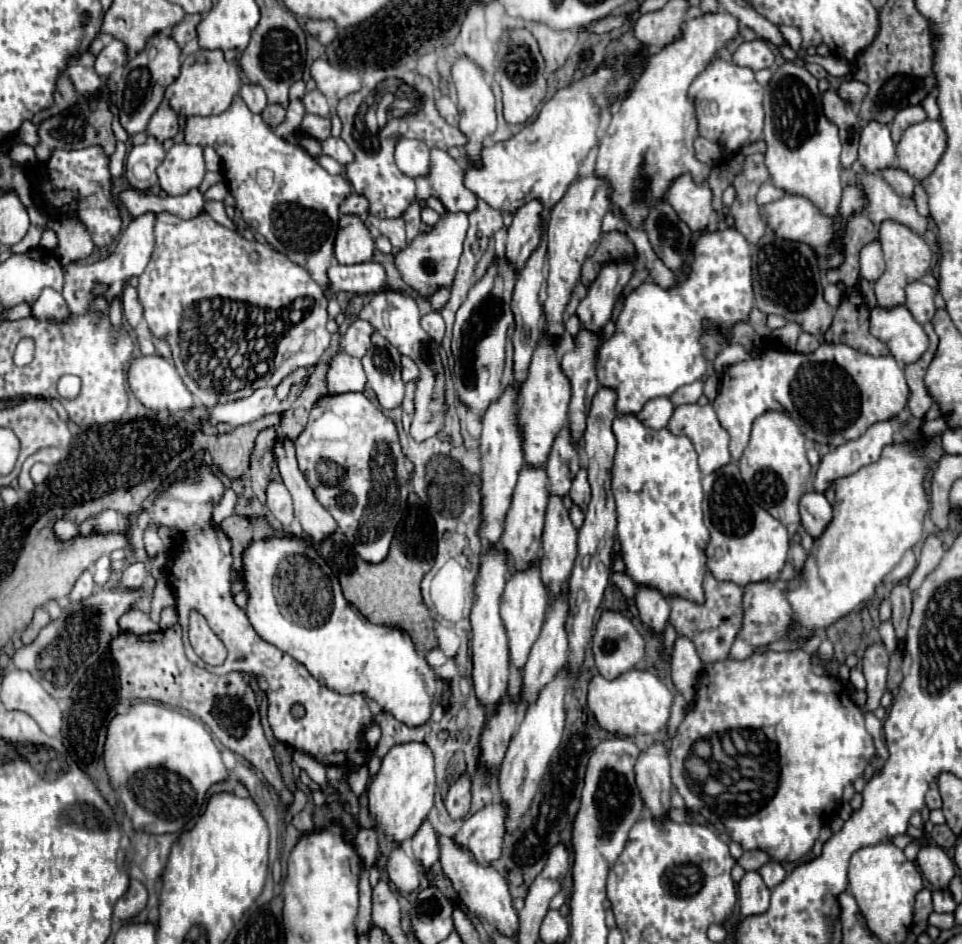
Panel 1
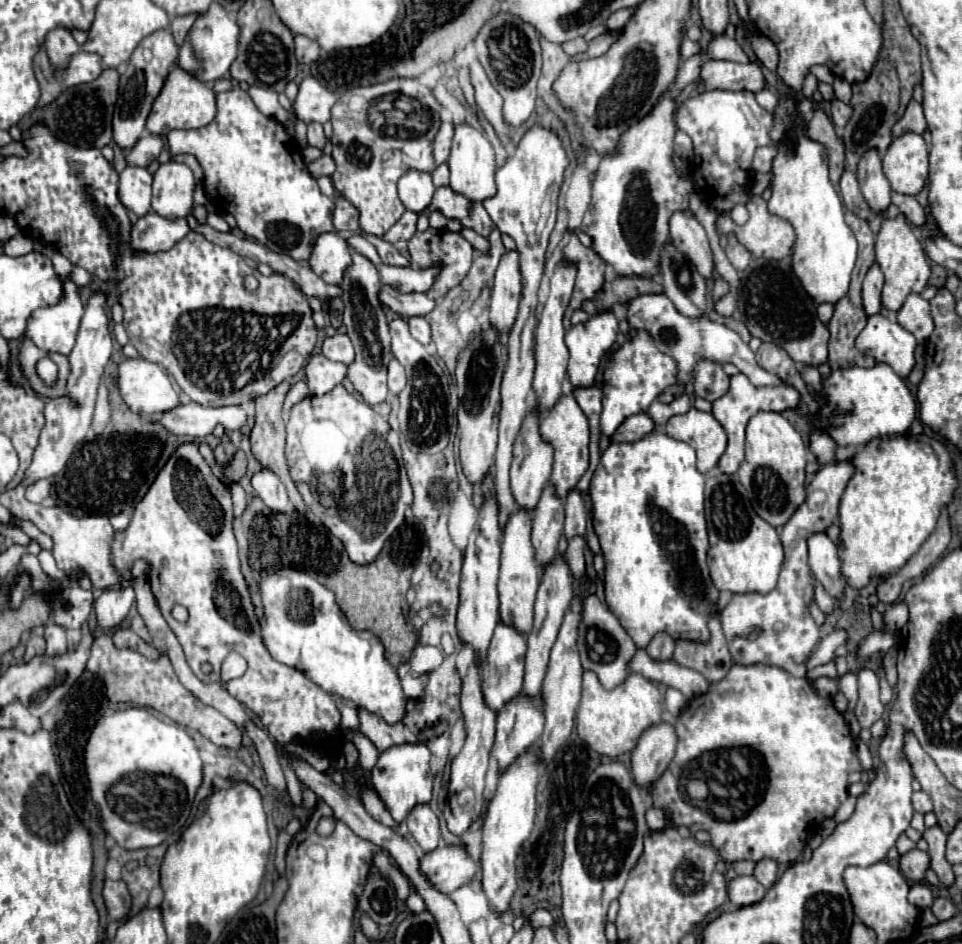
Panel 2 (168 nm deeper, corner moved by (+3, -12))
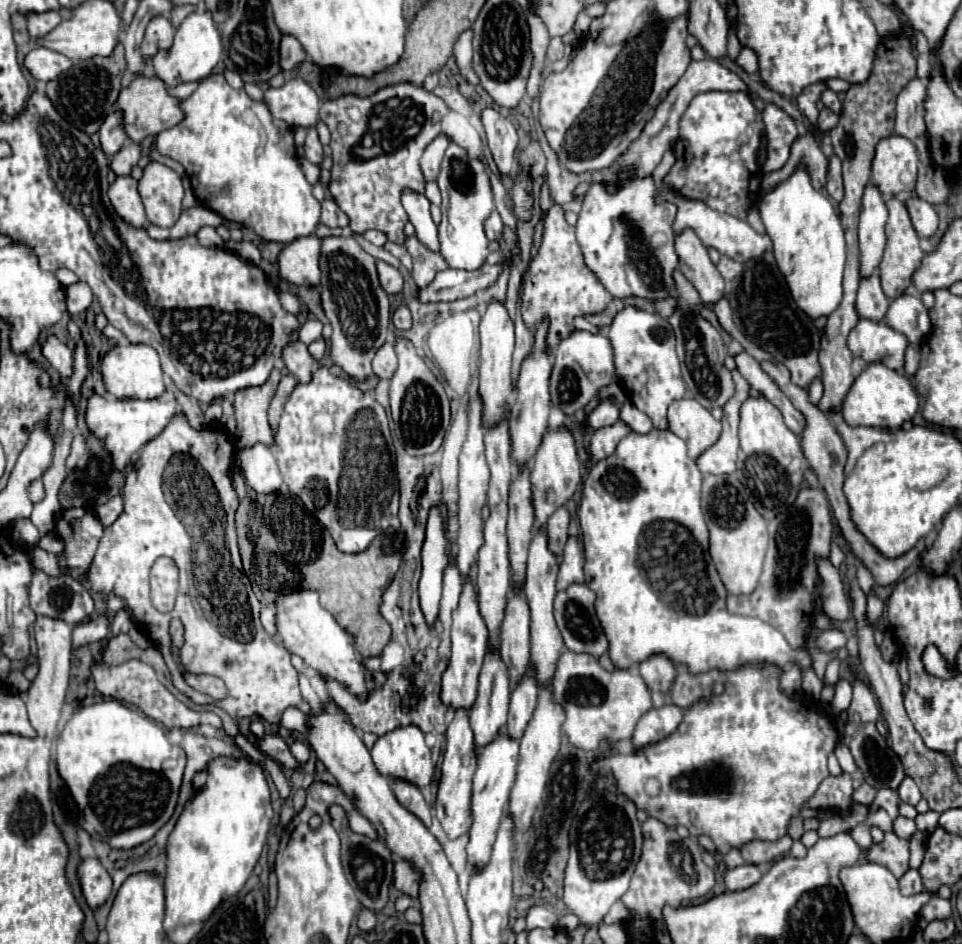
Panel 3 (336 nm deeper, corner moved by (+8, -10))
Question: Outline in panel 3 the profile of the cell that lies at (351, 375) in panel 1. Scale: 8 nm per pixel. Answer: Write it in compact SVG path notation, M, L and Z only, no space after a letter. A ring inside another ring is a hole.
M300 340L286 344L286 348L282 352L282 360L284 360L286 368L290 370L290 374L296 376L296 380L302 384L308 382L312 378L312 372L318 368L318 362L308 354L306 344L302 344Z

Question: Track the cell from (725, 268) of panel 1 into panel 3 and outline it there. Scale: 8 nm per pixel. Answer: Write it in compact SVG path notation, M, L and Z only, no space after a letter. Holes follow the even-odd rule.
M606 400L606 402L602 402L600 406L596 406L596 408L590 412L588 424L590 424L594 430L606 428L606 426L616 424L616 422L620 420L620 418L618 418L618 412L620 412L620 408L618 408L612 400Z

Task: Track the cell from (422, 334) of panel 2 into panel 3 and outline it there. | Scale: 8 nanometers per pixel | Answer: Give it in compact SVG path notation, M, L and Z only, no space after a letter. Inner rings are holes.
M400 304L394 314L392 314L392 324L400 330L408 330L412 326L412 316L410 316L410 310L406 308L406 304Z

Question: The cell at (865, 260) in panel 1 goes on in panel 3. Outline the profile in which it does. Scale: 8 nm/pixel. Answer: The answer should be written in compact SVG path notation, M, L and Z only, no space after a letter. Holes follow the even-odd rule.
M872 274L870 278L864 278L860 282L858 298L856 298L856 310L858 310L860 318L882 322L884 316L886 316L888 306L890 306L890 300L882 292L878 274Z

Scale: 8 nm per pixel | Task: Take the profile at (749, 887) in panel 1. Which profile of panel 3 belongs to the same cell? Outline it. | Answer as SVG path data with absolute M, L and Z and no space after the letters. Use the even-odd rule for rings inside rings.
M744 864L738 868L732 868L726 872L724 880L726 880L726 888L728 890L744 890L754 886L760 878L762 878L764 868L756 866L756 864Z

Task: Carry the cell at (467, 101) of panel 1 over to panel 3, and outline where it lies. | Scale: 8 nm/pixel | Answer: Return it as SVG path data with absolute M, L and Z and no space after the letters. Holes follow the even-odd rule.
M450 142L442 160L438 188L442 194L442 222L438 226L438 238L442 246L440 254L450 268L478 270L490 254L490 240L484 234L484 222L494 210L494 196L486 168L480 160L470 158L466 150L462 150L458 144Z

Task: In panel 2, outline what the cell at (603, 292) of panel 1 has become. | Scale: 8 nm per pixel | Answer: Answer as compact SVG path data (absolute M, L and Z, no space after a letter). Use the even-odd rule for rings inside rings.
M613 310L599 312L599 314L591 316L587 322L581 322L581 324L567 330L565 344L567 344L569 354L571 354L567 372L569 372L569 378L571 378L573 386L591 386L595 382L601 358L613 348L613 344L617 340L617 332L619 332L619 324L617 324L617 318L615 318Z

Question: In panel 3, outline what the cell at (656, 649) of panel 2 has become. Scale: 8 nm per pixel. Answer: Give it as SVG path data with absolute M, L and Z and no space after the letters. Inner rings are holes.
M654 654L648 660L644 660L638 666L638 672L652 692L668 692L676 676L674 664L662 654Z

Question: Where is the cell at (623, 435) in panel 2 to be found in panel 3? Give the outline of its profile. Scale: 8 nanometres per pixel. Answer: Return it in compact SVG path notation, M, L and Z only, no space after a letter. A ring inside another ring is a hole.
M618 420L614 426L610 428L600 428L594 430L588 442L588 452L590 452L590 462L596 464L598 460L606 460L606 456L614 454L614 448L618 446L618 442L630 432L630 428Z

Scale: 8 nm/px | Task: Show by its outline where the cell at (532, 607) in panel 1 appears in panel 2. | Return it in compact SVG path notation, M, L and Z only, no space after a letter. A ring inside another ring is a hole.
M499 622L495 628L495 634L491 638L491 646L487 652L487 660L483 664L483 694L485 702L493 708L499 710L505 706L511 698L519 694L519 686L523 686L523 658L527 652L527 640L525 634L515 630L515 626Z

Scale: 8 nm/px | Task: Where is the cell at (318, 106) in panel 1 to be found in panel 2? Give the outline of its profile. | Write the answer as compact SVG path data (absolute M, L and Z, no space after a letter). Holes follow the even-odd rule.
M309 122L307 124L307 140L311 146L317 146L317 148L323 148L327 138L323 134L323 126L319 122Z

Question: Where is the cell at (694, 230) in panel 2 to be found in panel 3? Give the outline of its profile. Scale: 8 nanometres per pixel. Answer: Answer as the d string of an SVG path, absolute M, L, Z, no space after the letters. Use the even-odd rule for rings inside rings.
M688 228L676 236L676 254L680 258L680 272L698 288L704 304L716 304L726 296L724 278L708 258L708 250L700 238Z

